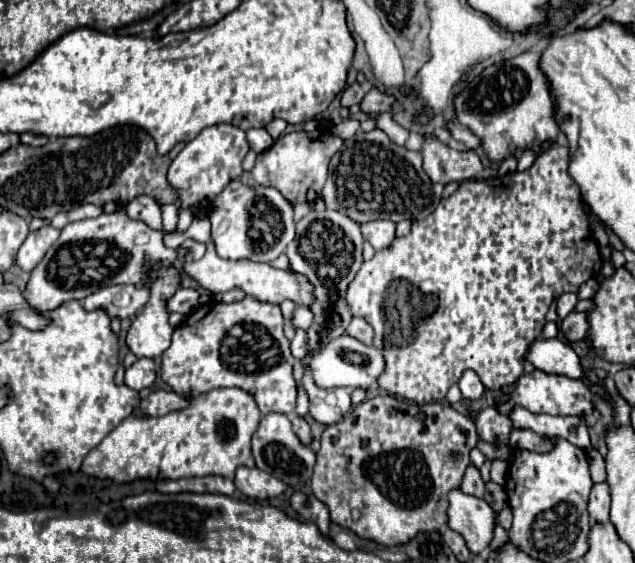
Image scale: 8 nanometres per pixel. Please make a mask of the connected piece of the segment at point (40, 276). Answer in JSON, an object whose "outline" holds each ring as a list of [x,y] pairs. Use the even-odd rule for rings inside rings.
{"outline":[[[115,210],[111,214],[67,224],[43,260],[33,268],[23,294],[37,310],[55,310],[71,300],[83,300],[105,286],[137,284],[143,278],[145,268],[179,264],[177,258],[177,250],[163,244],[163,234],[159,230],[129,218],[125,210]],[[97,244],[105,244],[105,254],[93,252]]]}

